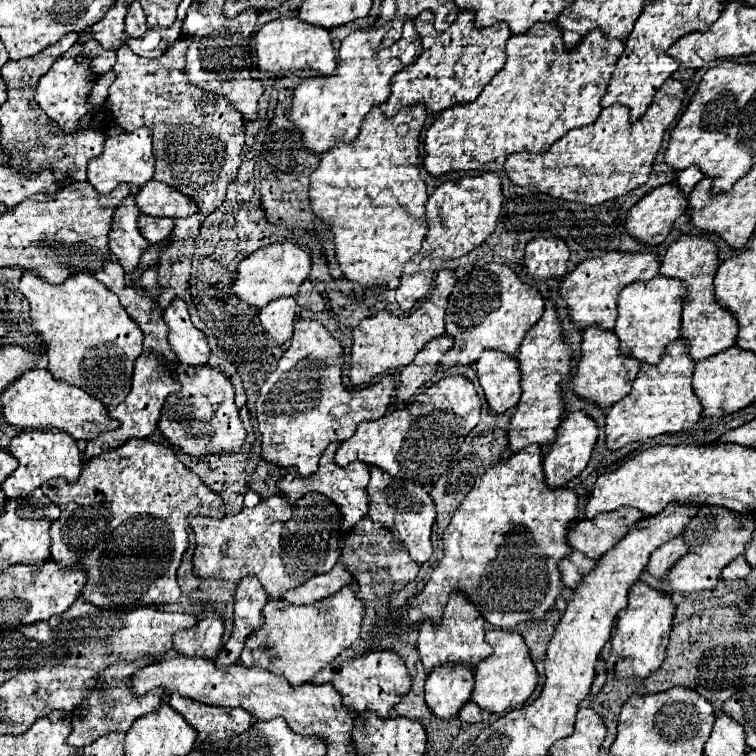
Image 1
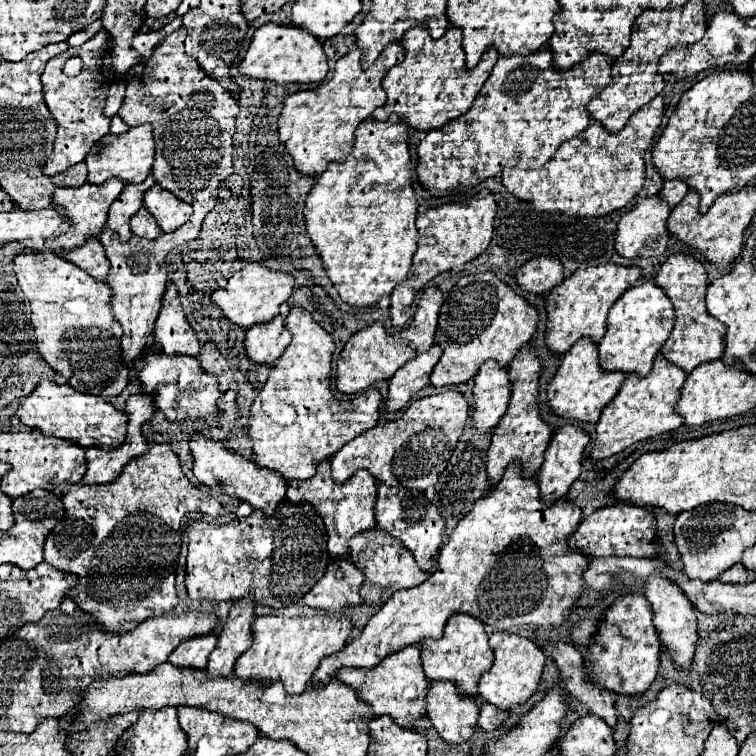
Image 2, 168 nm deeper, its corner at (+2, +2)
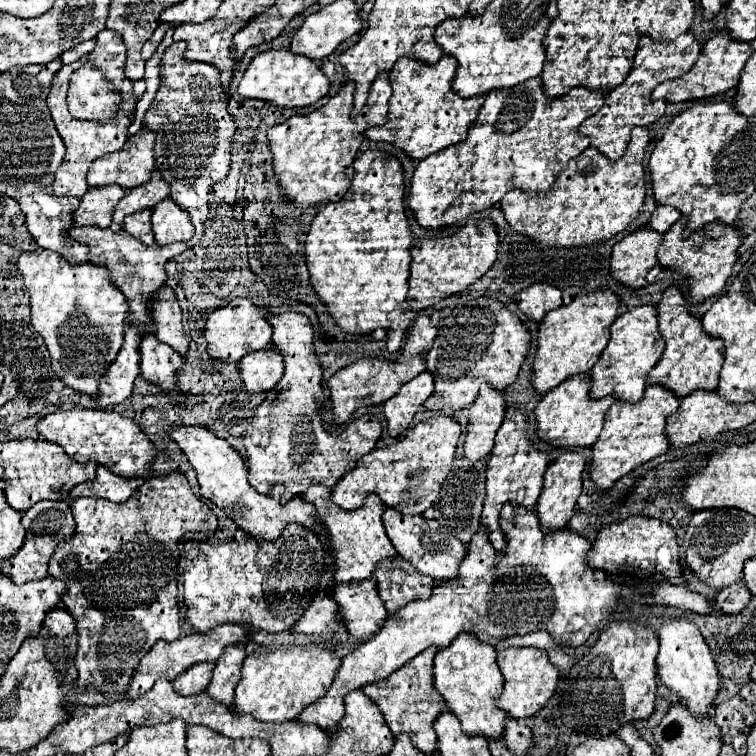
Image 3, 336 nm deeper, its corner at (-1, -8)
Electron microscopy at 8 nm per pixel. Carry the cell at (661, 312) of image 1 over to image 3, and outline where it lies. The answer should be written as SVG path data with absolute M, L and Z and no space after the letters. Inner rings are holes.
M638 306L638 308L624 312L610 326L608 346L602 350L598 362L590 370L590 380L592 380L590 396L594 400L612 396L616 400L636 404L638 400L642 400L642 394L646 390L648 372L660 360L662 350L664 350L664 338L658 332L656 308L654 306Z

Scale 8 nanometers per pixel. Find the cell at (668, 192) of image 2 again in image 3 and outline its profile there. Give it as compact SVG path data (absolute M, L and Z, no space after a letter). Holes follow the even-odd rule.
M658 206L656 210L654 210L654 214L652 214L652 218L650 218L650 226L652 226L652 230L656 230L656 232L660 232L660 234L664 234L676 220L680 218L680 214L676 212L676 208L668 208L668 206Z

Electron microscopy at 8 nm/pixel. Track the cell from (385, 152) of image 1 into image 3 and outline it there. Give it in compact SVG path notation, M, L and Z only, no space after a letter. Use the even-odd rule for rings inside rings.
M366 150L354 162L354 178L350 190L336 204L318 208L306 238L306 266L310 272L310 286L326 304L328 314L348 334L370 334L376 328L390 328L388 314L398 308L408 296L408 268L410 268L410 226L404 210L404 172L396 158L380 150Z

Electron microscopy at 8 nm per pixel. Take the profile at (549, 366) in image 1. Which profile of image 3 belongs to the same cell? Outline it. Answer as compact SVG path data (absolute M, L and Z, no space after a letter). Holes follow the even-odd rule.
M508 408L506 420L496 434L496 444L490 452L488 462L486 462L486 500L484 500L484 510L480 516L480 522L486 528L488 540L496 548L496 552L506 550L506 538L500 528L502 506L506 502L510 502L512 506L524 506L524 508L532 510L540 492L542 492L542 476L546 472L546 466L548 466L546 454L538 452L528 440L526 416L516 408Z

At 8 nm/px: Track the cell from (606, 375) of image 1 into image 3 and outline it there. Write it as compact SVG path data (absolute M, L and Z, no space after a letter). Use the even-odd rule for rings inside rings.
M590 374L568 378L566 382L562 382L554 390L550 390L538 402L538 406L534 410L536 412L536 424L538 424L538 438L548 442L554 448L566 448L566 446L586 448L586 446L592 446L602 432L604 414L608 412L614 398L606 396L602 400L590 400L588 390L590 390Z

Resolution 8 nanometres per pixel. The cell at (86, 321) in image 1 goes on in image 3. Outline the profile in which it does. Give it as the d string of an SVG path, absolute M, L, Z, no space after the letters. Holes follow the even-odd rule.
M48 250L24 252L18 258L18 268L30 292L32 326L50 350L52 370L72 390L96 396L98 380L122 346L128 314L124 294L112 284L108 268L92 262L70 264L64 256Z

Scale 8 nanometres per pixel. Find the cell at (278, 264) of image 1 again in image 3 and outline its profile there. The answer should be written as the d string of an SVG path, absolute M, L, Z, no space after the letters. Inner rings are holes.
M234 298L226 308L218 308L210 314L204 326L204 338L208 342L208 354L214 360L224 362L240 362L246 354L256 350L266 350L272 342L272 326L262 314L266 308L254 306L248 298Z

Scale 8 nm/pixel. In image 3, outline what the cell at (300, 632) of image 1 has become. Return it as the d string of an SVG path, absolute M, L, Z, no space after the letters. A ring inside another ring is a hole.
M298 644L274 650L260 646L250 652L242 664L242 680L236 686L234 712L250 714L260 722L294 720L306 706L328 692L338 668L340 658L324 644Z

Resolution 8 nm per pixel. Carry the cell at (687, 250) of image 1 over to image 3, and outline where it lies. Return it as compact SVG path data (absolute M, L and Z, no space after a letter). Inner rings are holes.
M670 286L658 306L658 330L666 342L664 354L648 374L648 384L664 384L678 398L684 398L696 390L716 390L718 376L724 362L724 342L712 338L702 330L702 322L694 318L680 294L678 286Z

